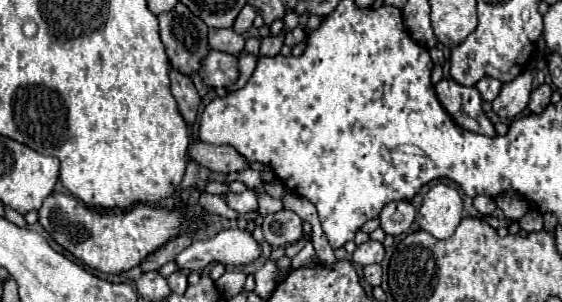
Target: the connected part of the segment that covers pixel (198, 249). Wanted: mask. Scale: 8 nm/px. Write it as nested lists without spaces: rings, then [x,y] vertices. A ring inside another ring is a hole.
[[[240,228],[222,230],[210,240],[194,240],[176,256],[182,270],[202,270],[208,264],[222,262],[224,266],[248,266],[262,254],[260,242]]]

